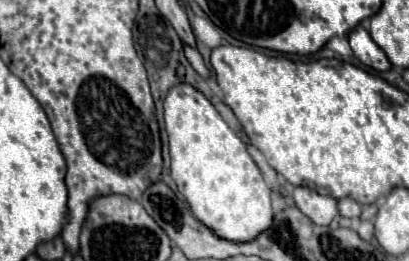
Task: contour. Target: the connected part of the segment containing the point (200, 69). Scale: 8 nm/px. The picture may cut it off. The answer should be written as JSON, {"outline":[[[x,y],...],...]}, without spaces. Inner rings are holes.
{"outline":[[[185,47],[185,55],[187,55],[189,63],[193,65],[193,69],[195,69],[203,79],[211,79],[211,71],[205,67],[203,57],[201,57],[201,53],[199,53],[197,49],[193,49],[193,47]]]}

